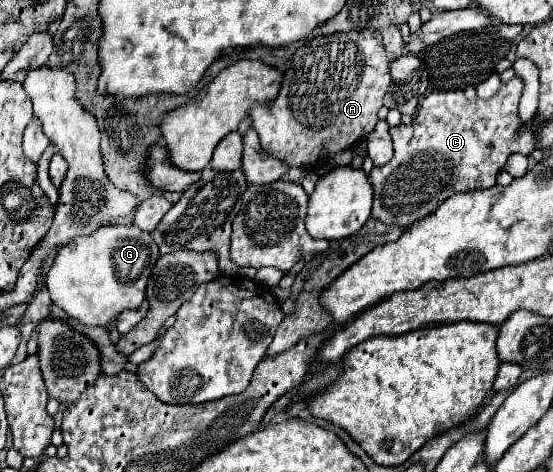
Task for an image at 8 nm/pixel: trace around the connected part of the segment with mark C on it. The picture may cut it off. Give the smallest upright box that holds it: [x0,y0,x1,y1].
[370,76,536,228]

